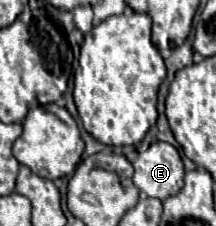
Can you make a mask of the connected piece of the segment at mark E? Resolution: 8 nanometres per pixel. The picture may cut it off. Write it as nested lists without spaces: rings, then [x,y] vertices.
[[[155,142],[135,160],[133,184],[141,194],[165,200],[183,188],[183,160],[175,146]]]

